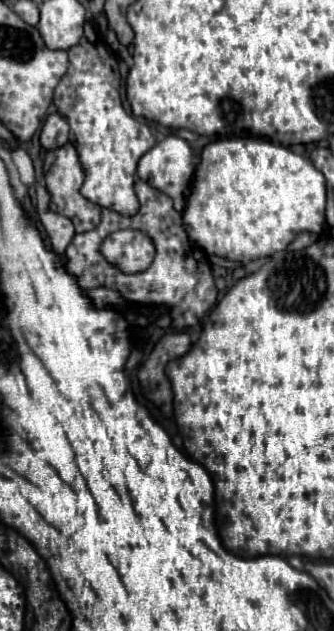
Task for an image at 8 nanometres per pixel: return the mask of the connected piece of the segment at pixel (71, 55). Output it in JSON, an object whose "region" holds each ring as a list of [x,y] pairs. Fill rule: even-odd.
{"region":[[[82,37],[78,45],[68,49],[68,59],[68,73],[54,91],[54,105],[60,115],[66,115],[66,121],[74,131],[74,145],[86,171],[80,193],[100,207],[132,217],[140,207],[134,193],[136,167],[140,157],[156,145],[156,137],[142,121],[122,115],[122,107],[118,107],[118,61],[104,45],[90,43]],[[114,87],[118,87],[118,91]]]}

